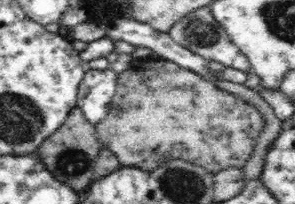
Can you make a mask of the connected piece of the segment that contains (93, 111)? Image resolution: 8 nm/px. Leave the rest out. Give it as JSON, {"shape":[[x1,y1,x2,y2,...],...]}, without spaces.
{"shape":[[87,68,81,81,79,90,76,96,76,106,81,109,84,118,93,126,101,124,107,119,109,109,112,104,113,95,116,92,118,74,107,68,104,70,96,70]]}

